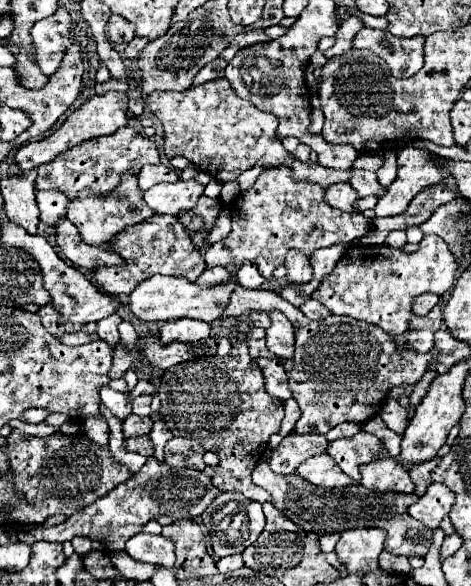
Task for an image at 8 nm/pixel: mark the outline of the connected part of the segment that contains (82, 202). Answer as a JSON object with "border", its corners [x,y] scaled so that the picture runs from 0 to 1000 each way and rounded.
{"border":[[[274,297],[270,304],[261,304],[261,311],[253,311],[253,317],[236,324],[236,331],[210,334],[193,331],[193,324],[172,324],[168,338],[155,338],[142,352],[142,372],[168,389],[176,410],[210,423],[231,423],[231,410],[248,396],[291,379],[304,379],[316,369],[325,369],[325,358],[316,358],[316,352],[304,345],[304,328],[291,314],[291,297]]]}

